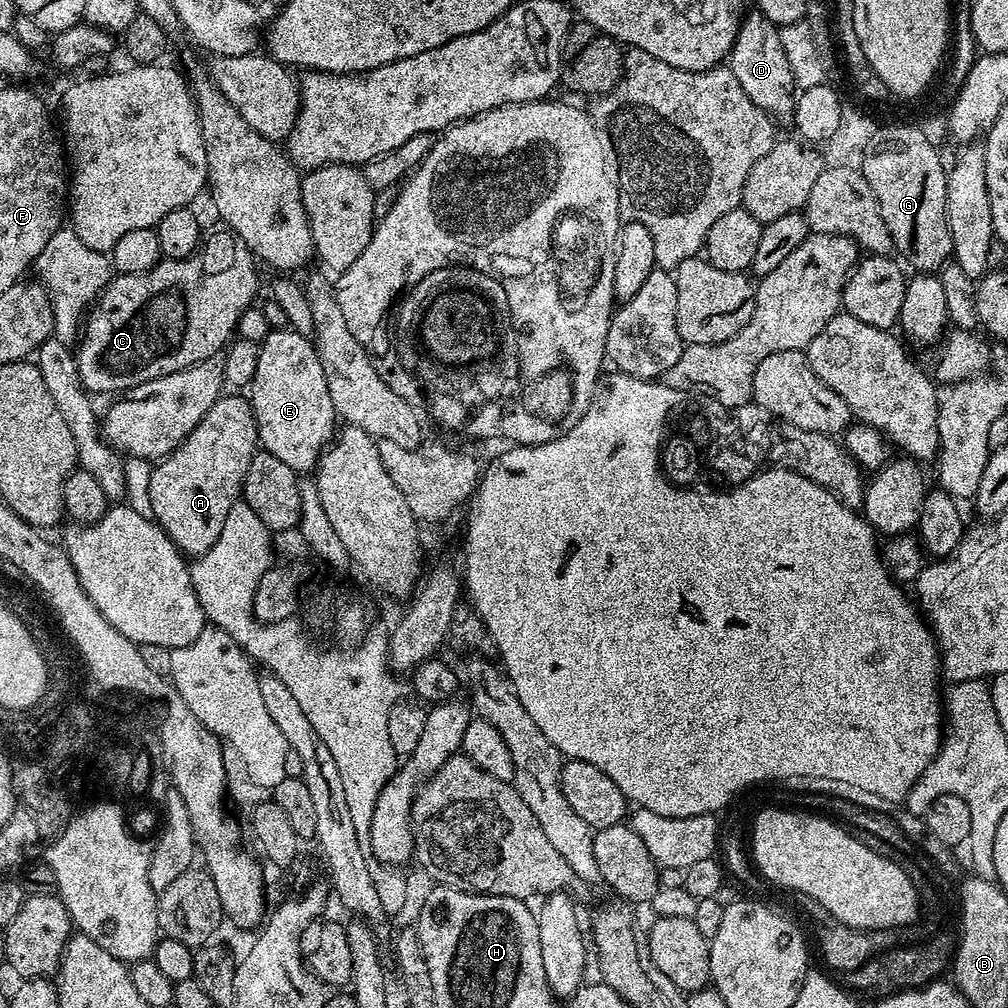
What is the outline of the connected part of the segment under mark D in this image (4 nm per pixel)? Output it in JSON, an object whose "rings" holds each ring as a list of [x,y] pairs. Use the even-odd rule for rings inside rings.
{"rings":[[[755,10],[741,19],[740,29],[736,31],[736,41],[730,53],[730,67],[738,86],[746,90],[746,98],[754,102],[763,112],[773,118],[791,117],[794,93],[797,91],[794,74],[790,74],[790,62],[782,51],[782,38],[779,27],[766,20],[762,13]]]}

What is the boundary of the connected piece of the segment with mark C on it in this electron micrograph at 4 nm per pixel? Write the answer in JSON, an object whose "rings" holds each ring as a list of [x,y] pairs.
{"rings":[[[220,226],[217,232],[212,232],[209,236],[207,233],[201,239],[200,247],[192,255],[186,257],[185,260],[161,258],[149,272],[126,274],[125,276],[119,274],[113,275],[109,279],[108,285],[104,287],[104,291],[96,297],[94,303],[91,305],[90,311],[83,321],[82,331],[78,336],[78,347],[74,352],[76,358],[76,375],[79,376],[80,384],[84,387],[84,391],[89,394],[97,394],[96,392],[118,392],[116,394],[124,394],[136,388],[139,384],[148,383],[152,379],[157,379],[166,374],[174,374],[178,370],[186,370],[198,362],[210,358],[215,352],[221,351],[233,339],[236,327],[238,326],[238,318],[242,318],[242,314],[247,308],[253,307],[255,300],[252,299],[255,298],[256,287],[260,284],[260,276],[256,273],[256,267],[258,267],[258,264],[251,250],[241,242],[239,236],[231,228]]]}

